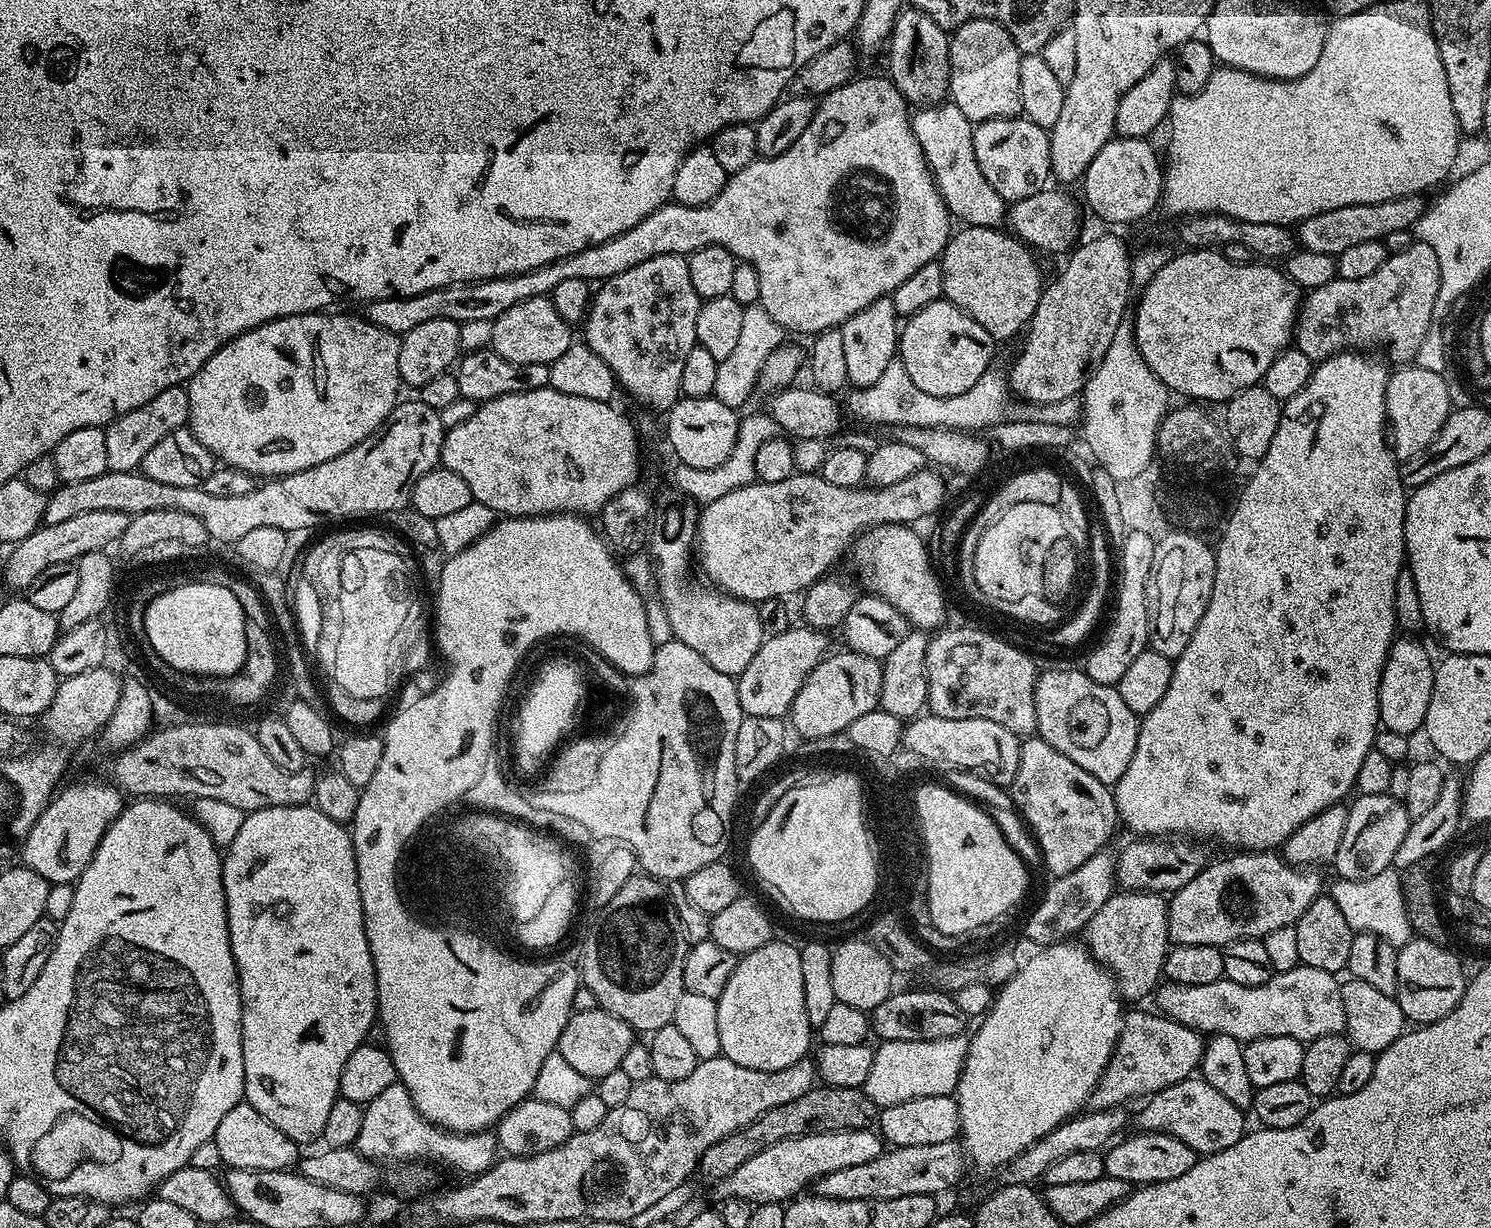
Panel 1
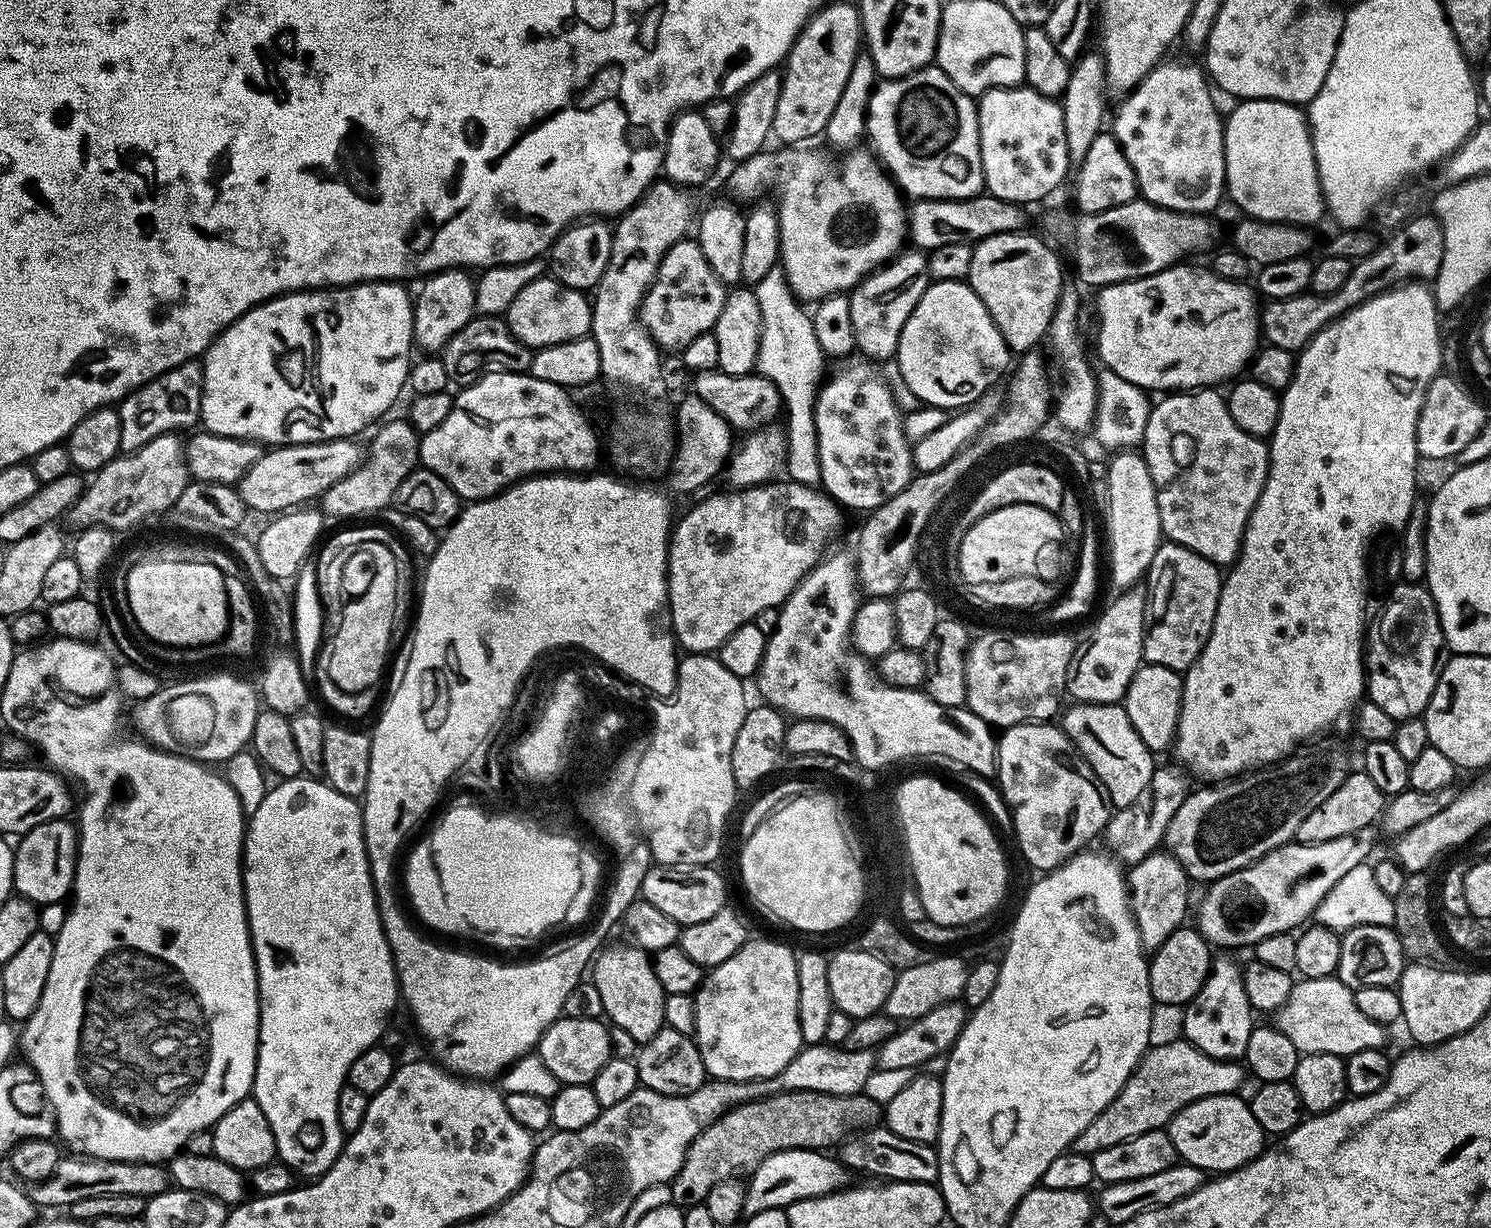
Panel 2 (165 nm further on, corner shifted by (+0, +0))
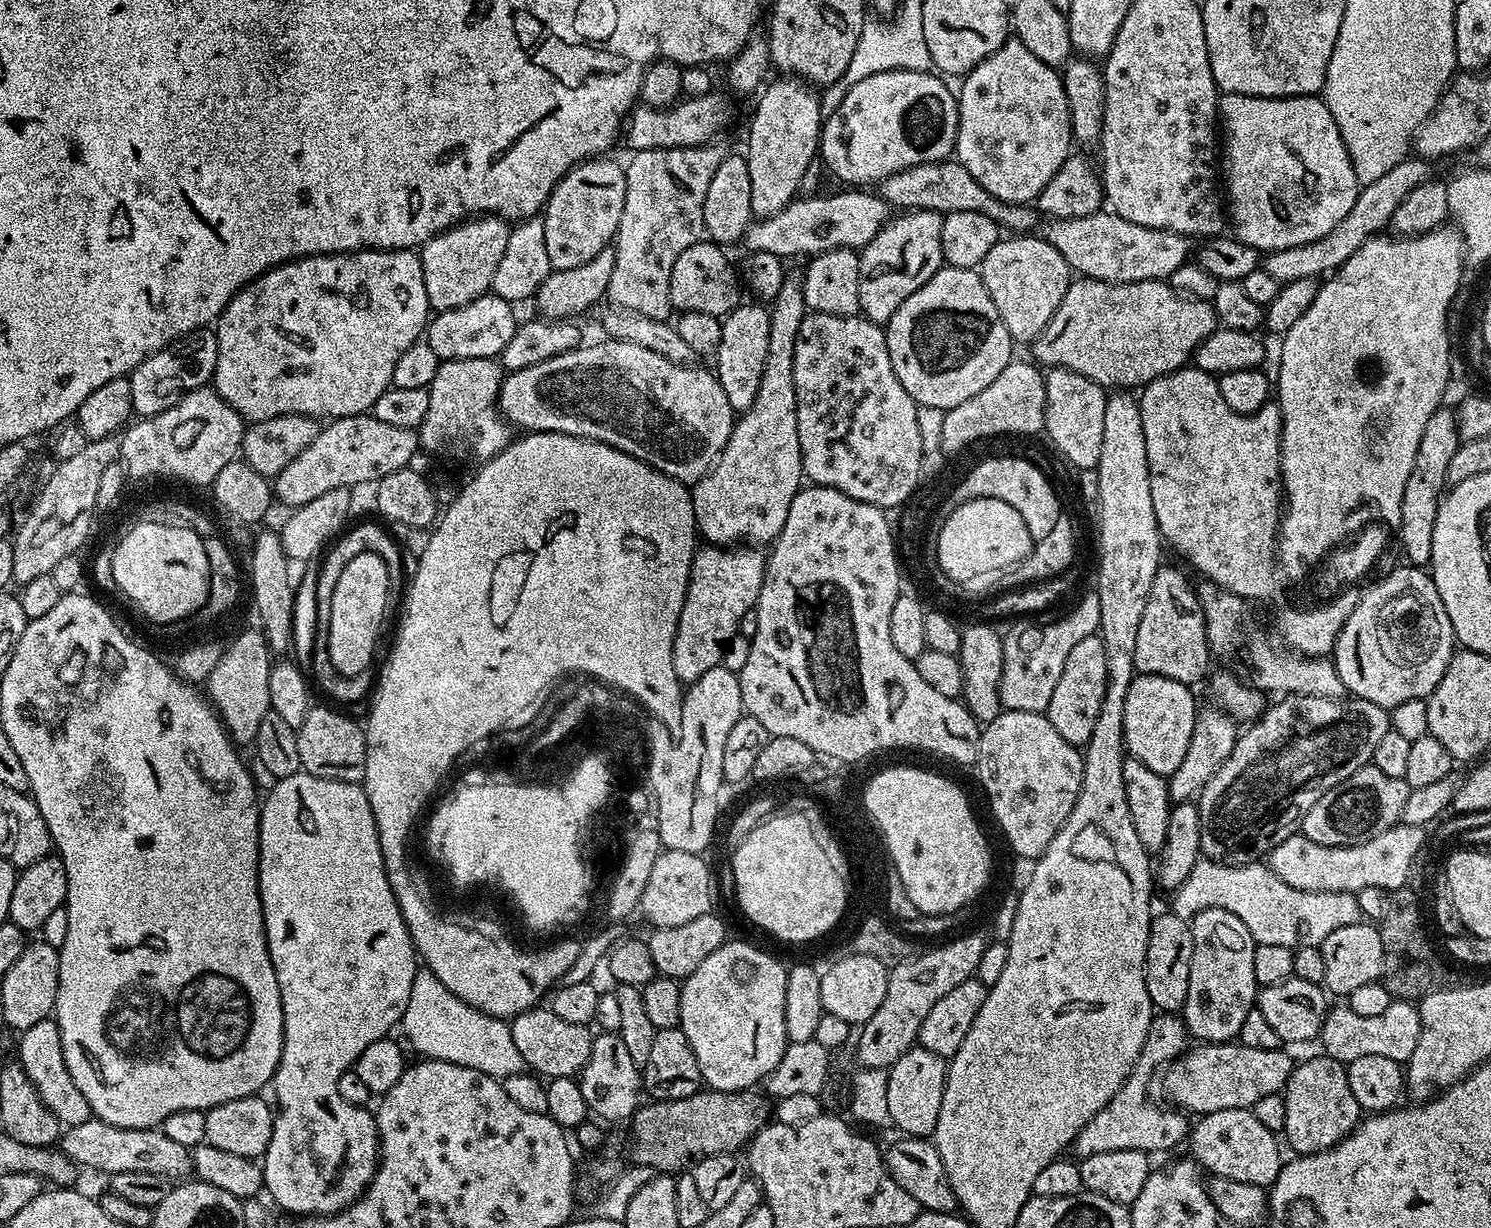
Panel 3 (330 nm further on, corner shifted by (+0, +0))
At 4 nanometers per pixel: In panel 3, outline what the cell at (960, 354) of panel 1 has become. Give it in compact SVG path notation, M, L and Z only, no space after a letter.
M947 266L939 268L922 287L914 290L914 294L910 294L910 298L906 298L906 302L902 302L902 306L898 306L898 310L888 319L884 337L886 346L890 350L890 362L894 366L894 374L898 378L898 382L902 382L906 394L910 394L910 398L919 406L938 406L945 410L958 406L962 402L966 402L966 398L974 398L974 394L986 390L986 386L990 386L990 382L994 382L994 378L998 378L998 374L1002 374L1002 370L1006 370L1006 366L1011 364L1014 359L1012 335L1006 330L990 294L982 282L979 271L970 268L949 268Z

